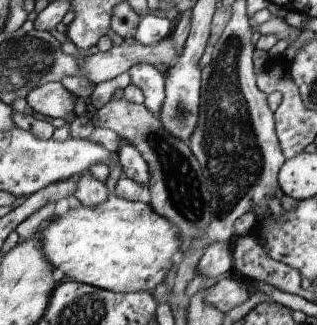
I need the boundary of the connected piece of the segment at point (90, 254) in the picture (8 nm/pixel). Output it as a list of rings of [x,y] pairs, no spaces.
[[[118,151],[110,153],[108,167],[107,200],[94,207],[81,204],[40,224],[44,252],[50,263],[63,270],[70,280],[114,293],[152,292],[175,268],[173,254],[181,250],[181,236],[178,228],[155,212],[151,204],[128,201],[114,193],[114,186],[123,176]]]

